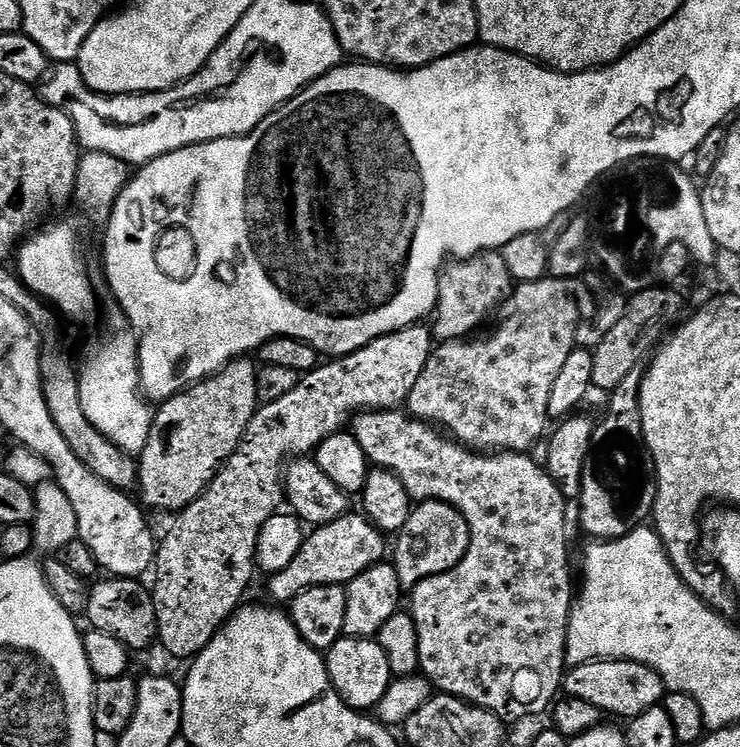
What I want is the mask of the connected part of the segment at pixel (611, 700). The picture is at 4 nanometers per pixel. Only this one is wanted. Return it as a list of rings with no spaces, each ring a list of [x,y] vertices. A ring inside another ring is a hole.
[[[591,660],[569,667],[562,681],[565,696],[582,698],[598,706],[601,713],[631,718],[657,707],[666,695],[664,680],[650,666],[633,660]]]

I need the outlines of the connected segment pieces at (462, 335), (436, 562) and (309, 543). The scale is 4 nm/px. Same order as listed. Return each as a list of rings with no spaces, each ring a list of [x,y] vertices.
[[[493,250],[478,256],[471,256],[469,260],[456,260],[449,263],[440,274],[440,301],[436,304],[434,321],[434,336],[437,341],[462,340],[473,335],[472,331],[491,314],[499,309],[513,291],[514,281],[510,270],[506,270],[506,262],[499,251]]]
[[[425,500],[413,507],[406,526],[395,537],[396,557],[401,589],[410,590],[418,582],[450,571],[466,554],[470,546],[470,530],[464,515],[457,508],[443,504],[440,500]]]
[[[349,514],[329,524],[313,527],[305,535],[298,554],[294,554],[294,559],[290,561],[290,566],[267,577],[268,592],[277,600],[273,600],[277,605],[284,606],[302,590],[310,590],[314,586],[347,586],[354,578],[358,578],[358,574],[370,570],[385,559],[384,540],[385,533],[360,514]]]

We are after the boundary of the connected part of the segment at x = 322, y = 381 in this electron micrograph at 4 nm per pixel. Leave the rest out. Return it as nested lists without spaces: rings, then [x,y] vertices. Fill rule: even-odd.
[[[413,326],[411,328],[403,328],[397,332],[392,332],[388,336],[378,338],[374,342],[370,342],[366,346],[362,346],[356,352],[351,352],[349,356],[341,356],[339,358],[329,359],[329,364],[321,363],[312,369],[311,372],[305,372],[301,375],[298,386],[294,386],[294,390],[290,390],[290,394],[285,394],[283,398],[278,398],[278,402],[270,402],[269,404],[260,404],[256,409],[256,413],[250,418],[250,422],[246,426],[246,430],[240,439],[240,445],[234,450],[234,454],[224,467],[217,472],[208,489],[205,490],[193,504],[189,504],[183,512],[175,517],[176,525],[165,534],[164,540],[159,541],[158,551],[154,561],[154,573],[156,572],[156,585],[151,585],[150,591],[152,601],[154,602],[154,610],[156,611],[156,635],[158,644],[161,644],[166,651],[172,656],[181,656],[185,662],[191,661],[209,642],[214,638],[214,634],[220,627],[226,623],[228,617],[241,607],[244,591],[248,588],[248,583],[252,580],[252,572],[254,573],[254,559],[256,557],[256,542],[258,534],[262,530],[262,526],[266,526],[266,522],[271,516],[277,515],[281,511],[280,503],[285,503],[284,494],[284,473],[286,465],[293,458],[303,457],[305,454],[315,453],[316,447],[323,442],[328,436],[333,436],[335,432],[341,431],[351,421],[352,417],[357,414],[363,414],[369,410],[396,410],[407,401],[410,390],[414,390],[414,382],[418,382],[418,374],[422,374],[422,370],[426,366],[426,362],[432,356],[434,347],[434,336],[431,331],[428,332],[424,326]]]

